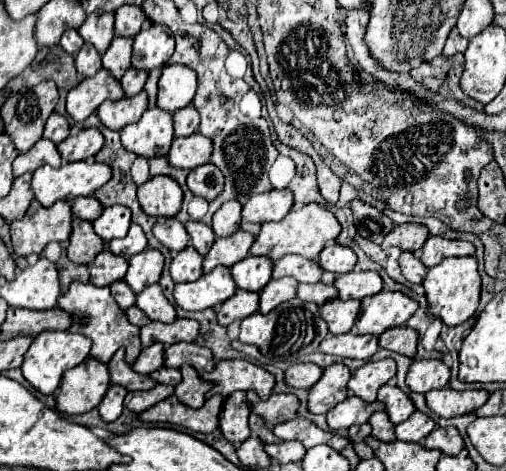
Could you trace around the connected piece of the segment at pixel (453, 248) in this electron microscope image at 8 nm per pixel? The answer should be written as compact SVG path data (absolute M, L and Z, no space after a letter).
M429 236L423 246L421 260L425 266L435 266L447 256L465 256L465 254L473 254L473 252L475 252L475 246L471 242L449 240L443 236Z

